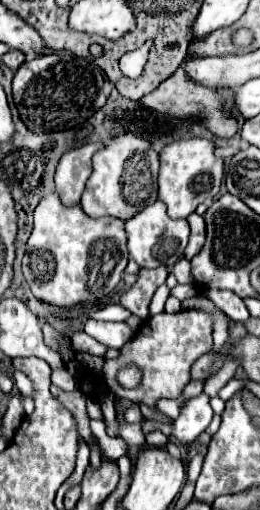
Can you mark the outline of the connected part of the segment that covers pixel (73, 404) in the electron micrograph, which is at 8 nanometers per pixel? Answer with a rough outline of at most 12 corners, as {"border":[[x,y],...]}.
{"border":[[51,386],[51,394],[73,414],[79,434],[89,442],[91,428],[81,390],[63,392]]}

